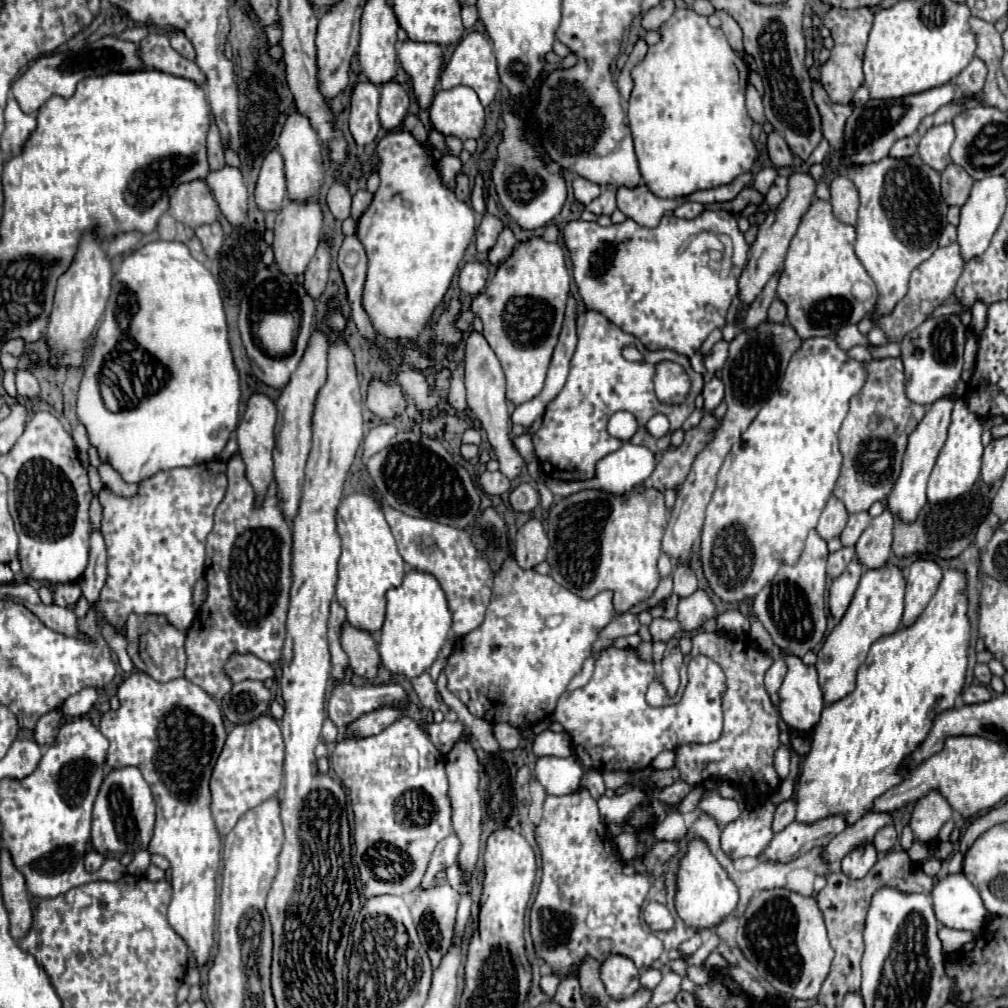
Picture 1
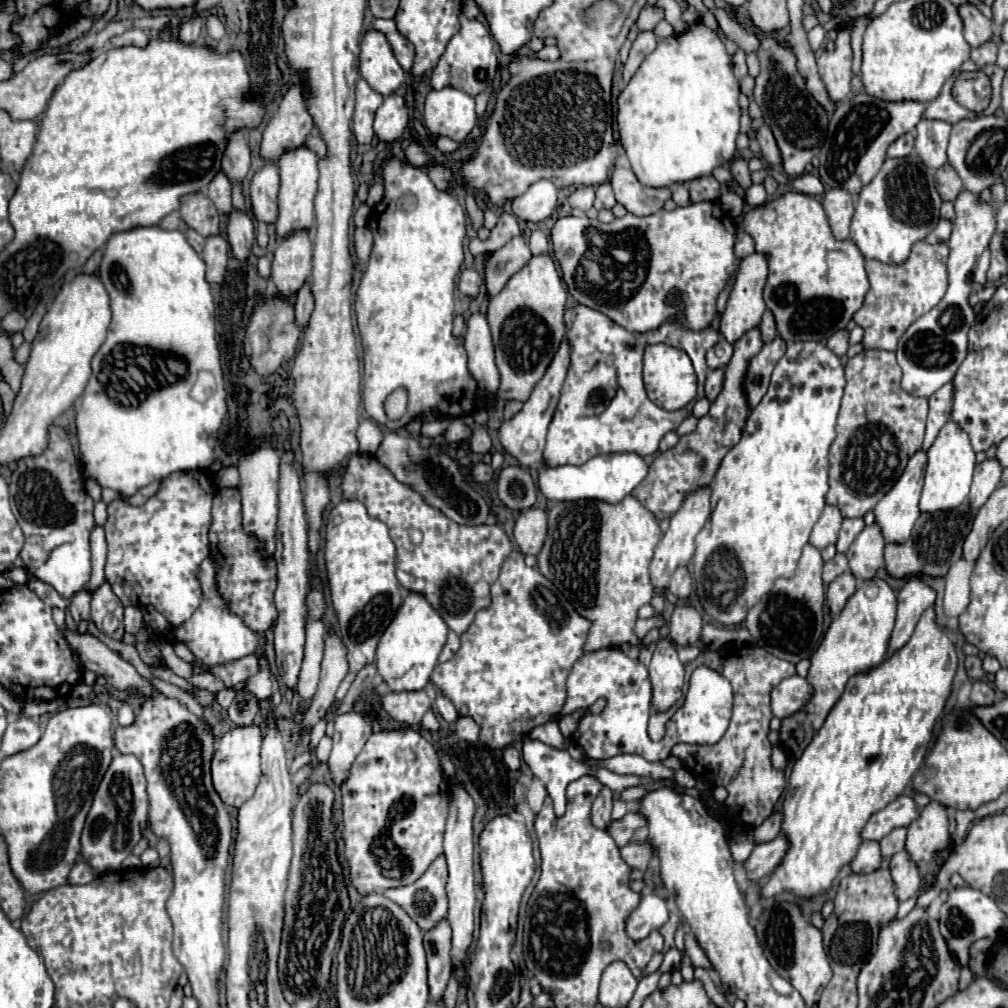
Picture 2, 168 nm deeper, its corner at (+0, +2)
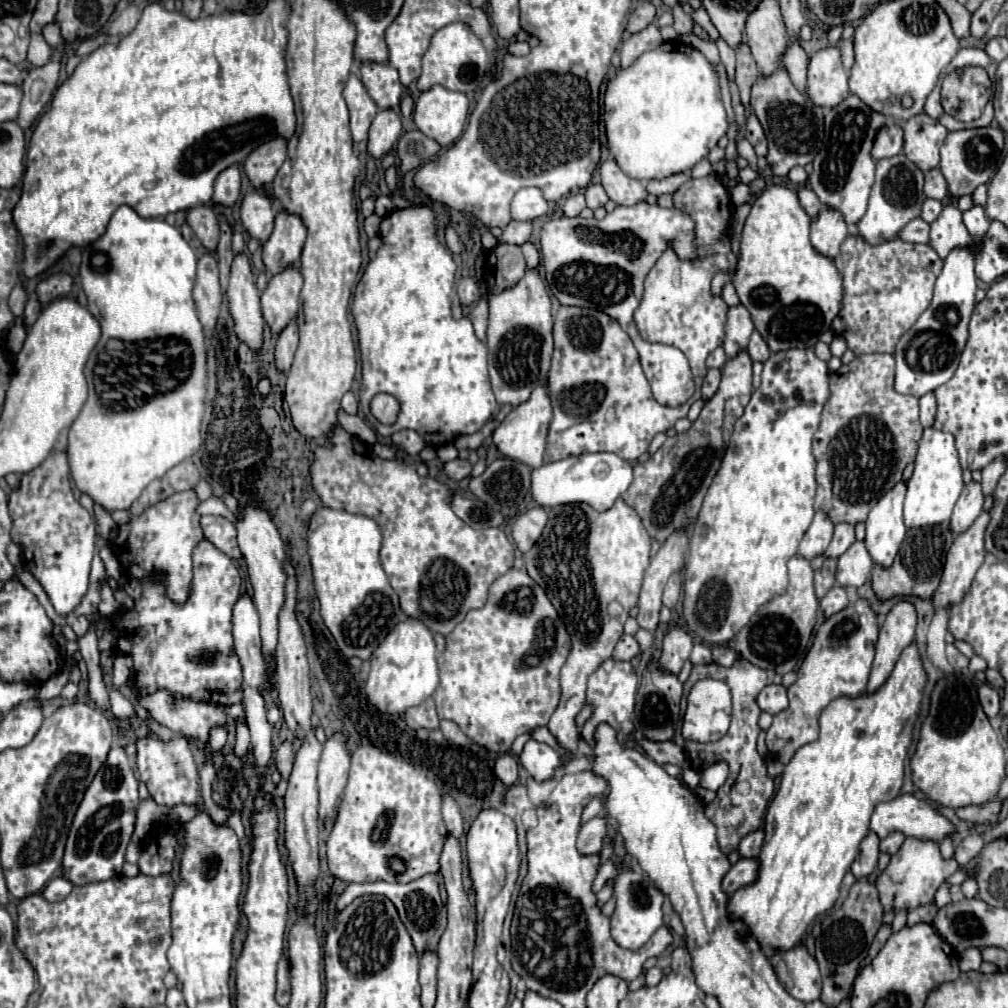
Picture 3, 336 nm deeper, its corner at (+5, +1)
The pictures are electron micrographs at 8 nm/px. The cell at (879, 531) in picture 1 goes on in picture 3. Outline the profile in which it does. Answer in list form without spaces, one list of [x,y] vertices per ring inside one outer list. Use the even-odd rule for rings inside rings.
[[[855,542],[845,554],[841,554],[837,558],[837,584],[847,588],[847,586],[853,586],[853,588],[859,588],[867,582],[867,576],[873,568],[873,562],[871,562],[871,556],[867,554],[867,548],[865,548],[865,542]]]

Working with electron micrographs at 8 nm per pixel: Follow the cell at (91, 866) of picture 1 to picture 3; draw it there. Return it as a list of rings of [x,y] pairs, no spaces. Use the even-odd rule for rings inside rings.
[[[57,876],[57,878],[53,878],[53,880],[45,886],[43,898],[45,898],[47,902],[59,902],[59,900],[67,898],[67,894],[71,892],[71,888],[73,888],[71,882],[67,882],[65,878]]]

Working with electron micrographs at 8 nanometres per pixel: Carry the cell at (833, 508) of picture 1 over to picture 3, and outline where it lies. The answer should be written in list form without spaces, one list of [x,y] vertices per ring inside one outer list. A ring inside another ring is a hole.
[[[817,512],[809,530],[805,532],[801,544],[799,544],[799,554],[807,560],[813,560],[815,556],[823,556],[831,538],[833,538],[833,522],[827,518],[827,514]]]

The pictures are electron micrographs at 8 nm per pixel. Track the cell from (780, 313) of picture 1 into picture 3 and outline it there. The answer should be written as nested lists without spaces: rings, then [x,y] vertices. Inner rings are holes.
[[[753,332],[747,352],[749,352],[749,358],[751,358],[753,362],[765,362],[765,360],[771,356],[769,346],[763,342],[763,338],[759,338],[759,332]]]

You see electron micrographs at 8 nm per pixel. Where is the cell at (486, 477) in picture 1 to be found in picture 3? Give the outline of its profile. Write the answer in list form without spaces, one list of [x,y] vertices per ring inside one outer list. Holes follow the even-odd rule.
[[[451,460],[451,462],[447,462],[445,466],[443,466],[443,472],[451,478],[451,480],[463,480],[463,478],[467,478],[469,476],[469,472],[471,472],[471,464],[467,462],[467,460]]]

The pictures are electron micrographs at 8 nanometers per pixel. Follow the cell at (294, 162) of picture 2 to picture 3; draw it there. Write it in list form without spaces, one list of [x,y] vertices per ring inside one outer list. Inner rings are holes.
[[[285,210],[279,212],[275,230],[263,244],[263,264],[271,276],[299,264],[305,234],[307,230],[303,230],[303,222],[299,222],[297,216],[291,216]]]

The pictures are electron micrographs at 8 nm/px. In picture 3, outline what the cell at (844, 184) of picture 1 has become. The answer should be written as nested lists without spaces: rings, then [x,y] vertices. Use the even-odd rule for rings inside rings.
[[[823,206],[819,218],[811,224],[811,244],[827,258],[835,258],[839,254],[839,246],[847,234],[849,228],[843,222],[843,216],[827,206]]]

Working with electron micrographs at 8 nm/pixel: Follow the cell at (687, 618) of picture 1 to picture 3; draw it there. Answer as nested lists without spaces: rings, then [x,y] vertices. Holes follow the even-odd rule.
[[[671,628],[669,634],[663,640],[663,648],[661,648],[661,658],[659,658],[659,668],[663,672],[671,672],[671,674],[679,674],[683,664],[689,660],[693,648],[693,638],[681,630],[681,628]]]

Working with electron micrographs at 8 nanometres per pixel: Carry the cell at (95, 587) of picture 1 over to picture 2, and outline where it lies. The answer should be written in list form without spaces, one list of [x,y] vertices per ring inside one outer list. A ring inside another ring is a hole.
[[[104,581],[96,591],[92,591],[92,621],[94,625],[110,635],[112,639],[122,639],[124,637],[124,623],[122,623],[122,613],[124,607],[120,603],[120,599],[112,593],[108,581]],[[104,617],[110,617],[110,627],[114,629],[104,629]]]

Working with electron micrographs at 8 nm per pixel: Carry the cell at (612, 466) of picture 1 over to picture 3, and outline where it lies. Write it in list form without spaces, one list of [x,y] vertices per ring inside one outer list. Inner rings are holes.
[[[611,452],[579,454],[559,462],[543,464],[531,472],[531,496],[539,506],[561,506],[585,502],[595,510],[607,510],[629,488],[633,466]]]

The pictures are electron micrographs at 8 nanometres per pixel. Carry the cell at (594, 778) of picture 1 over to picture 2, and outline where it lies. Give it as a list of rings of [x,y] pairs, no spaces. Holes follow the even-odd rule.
[[[602,787],[592,805],[592,823],[600,829],[608,829],[612,821],[610,811],[612,811],[612,791],[608,787]]]

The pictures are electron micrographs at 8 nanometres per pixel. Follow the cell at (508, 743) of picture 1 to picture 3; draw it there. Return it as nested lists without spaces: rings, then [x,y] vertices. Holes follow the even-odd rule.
[[[511,756],[511,760],[497,760],[495,774],[505,786],[513,786],[517,782],[517,758]]]

